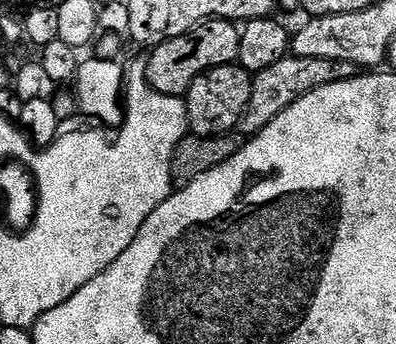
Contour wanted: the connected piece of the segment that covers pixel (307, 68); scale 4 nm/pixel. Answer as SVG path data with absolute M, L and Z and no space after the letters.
M289 54L287 59L278 61L278 65L270 65L270 69L255 72L252 81L250 101L246 105L246 113L242 113L239 134L244 137L257 135L278 113L282 113L294 101L298 101L306 93L314 89L322 89L322 85L334 85L338 81L353 79L358 68L350 61L330 61L326 57L298 57Z

